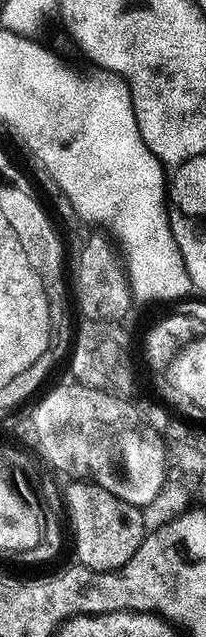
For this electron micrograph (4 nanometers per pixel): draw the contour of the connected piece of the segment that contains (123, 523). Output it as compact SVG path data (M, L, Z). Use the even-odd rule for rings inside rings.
M86 480L68 481L67 491L63 494L63 502L71 513L69 530L75 533L75 554L78 565L88 566L90 570L116 570L121 568L137 552L143 543L144 511L138 506L129 504L113 492L101 488L96 482Z

